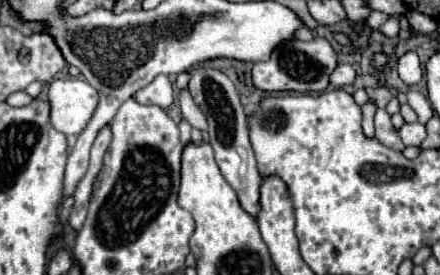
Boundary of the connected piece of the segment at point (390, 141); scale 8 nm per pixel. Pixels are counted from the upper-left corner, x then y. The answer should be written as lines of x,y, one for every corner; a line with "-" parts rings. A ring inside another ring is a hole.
377,110
377,114
375,114
375,138
393,150
405,148
399,138
399,132
391,124
391,116
385,110

